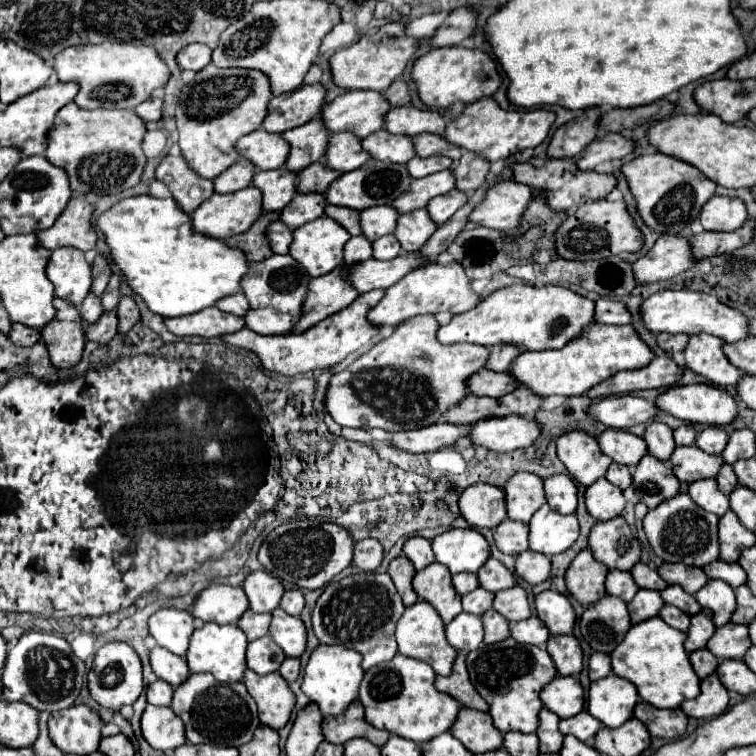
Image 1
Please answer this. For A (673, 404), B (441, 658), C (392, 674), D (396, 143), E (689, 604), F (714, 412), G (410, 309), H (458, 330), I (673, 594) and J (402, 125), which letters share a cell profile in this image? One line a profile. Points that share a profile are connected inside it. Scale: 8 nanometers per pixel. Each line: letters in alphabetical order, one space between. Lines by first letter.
A F
B
C
D
E I
G
H
J

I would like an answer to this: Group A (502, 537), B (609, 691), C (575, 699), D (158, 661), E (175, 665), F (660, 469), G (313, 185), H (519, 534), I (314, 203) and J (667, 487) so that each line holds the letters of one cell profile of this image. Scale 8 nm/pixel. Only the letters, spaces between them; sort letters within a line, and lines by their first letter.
A H
B
C
D E
F J
G
I

